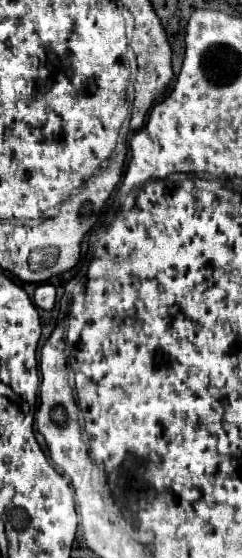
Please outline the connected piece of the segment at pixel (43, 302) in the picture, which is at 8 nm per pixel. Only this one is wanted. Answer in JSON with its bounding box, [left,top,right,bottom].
[34,284,56,310]

